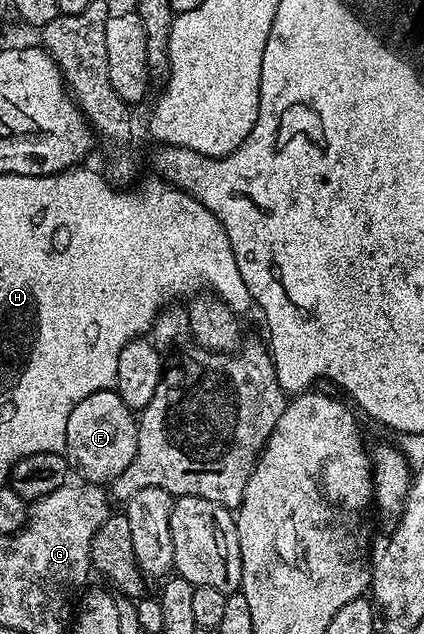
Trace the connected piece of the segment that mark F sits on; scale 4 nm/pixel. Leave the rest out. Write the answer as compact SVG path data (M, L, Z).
M109 388L96 394L88 394L76 406L72 406L72 414L68 414L68 430L66 431L66 451L71 469L83 480L93 484L109 485L136 458L138 449L138 422L136 412L126 406L116 391Z

